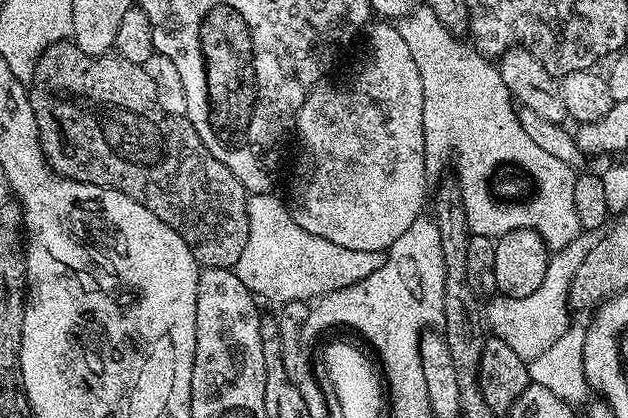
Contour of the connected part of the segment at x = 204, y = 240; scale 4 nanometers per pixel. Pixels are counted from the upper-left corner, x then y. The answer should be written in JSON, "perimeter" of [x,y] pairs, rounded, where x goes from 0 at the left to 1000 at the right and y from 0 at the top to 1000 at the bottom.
{"perimeter":[[[104,93],[89,108],[81,108],[61,141],[54,160],[54,179],[45,213],[45,234],[54,266],[54,285],[61,294],[61,333],[70,364],[70,378],[76,385],[78,404],[96,416],[97,423],[108,423],[113,433],[129,433],[139,443],[164,443],[167,452],[185,452],[191,462],[207,467],[226,495],[245,505],[258,533],[264,533],[303,591],[314,634],[326,644],[369,644],[379,620],[385,620],[385,600],[392,600],[392,572],[398,562],[398,524],[395,522],[395,455],[379,438],[373,409],[360,400],[360,390],[347,390],[341,371],[334,371],[331,354],[322,342],[315,313],[301,294],[298,278],[279,280],[264,266],[252,246],[252,218],[245,218],[245,196],[239,191],[239,179],[232,179],[228,156],[207,151],[207,141],[189,132],[167,132],[162,136],[145,136],[132,127],[113,96]]]}

